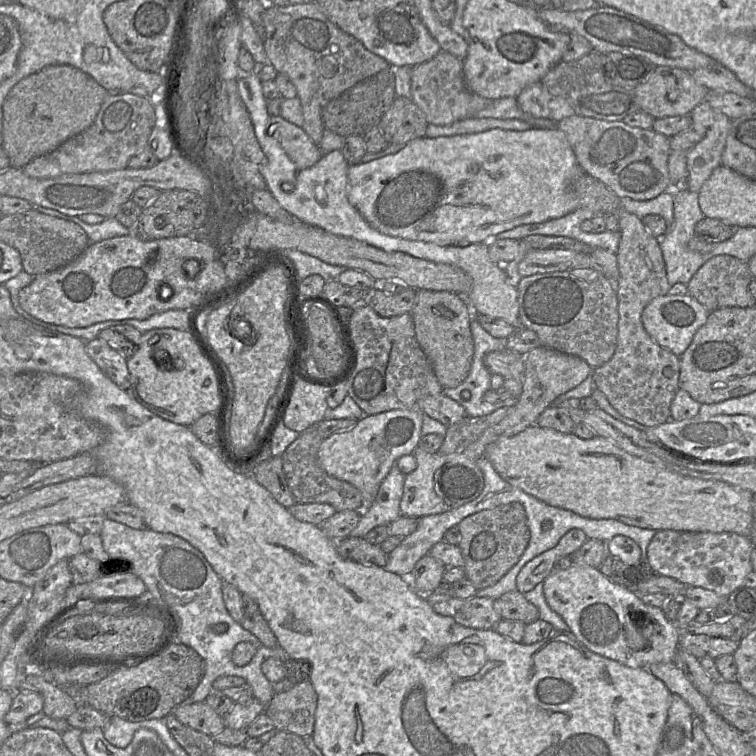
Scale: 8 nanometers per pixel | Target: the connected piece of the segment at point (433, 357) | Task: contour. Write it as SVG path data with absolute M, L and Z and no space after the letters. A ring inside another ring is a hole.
M417 290L415 305L411 310L416 339L429 360L442 388L455 388L469 375L474 341L470 322L474 312L465 297L449 291Z

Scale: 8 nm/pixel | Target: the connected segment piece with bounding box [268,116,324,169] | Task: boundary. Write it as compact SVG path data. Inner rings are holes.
M270 116L268 134L279 142L298 169L312 167L324 155L302 127L288 122L281 116Z

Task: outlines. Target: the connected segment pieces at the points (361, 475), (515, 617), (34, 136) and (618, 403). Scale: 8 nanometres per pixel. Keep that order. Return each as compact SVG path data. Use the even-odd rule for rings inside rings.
M393 409L374 415L363 415L351 429L342 429L324 439L317 458L322 469L330 476L355 486L362 495L362 505L357 509L361 516L373 504L379 487L392 465L403 455L413 454L422 437L423 413L418 409Z
M517 590L494 599L493 608L502 620L521 621L529 624L539 619L538 608L527 601L524 595Z
M50 65L18 82L3 103L2 147L11 168L23 168L31 160L55 150L71 137L83 132L94 121L108 91L90 75L70 65Z
M582 171L570 184L569 191L576 200L576 209L591 210L595 215L613 214L620 220L621 239L616 253L619 267L618 286L616 287L619 312L617 346L612 358L594 370L595 386L623 416L648 428L656 427L670 420L671 404L679 390L680 376L680 357L655 342L642 323L644 308L654 298L668 294L671 287L667 280L660 239L647 230L641 218L622 209L620 198L593 176Z

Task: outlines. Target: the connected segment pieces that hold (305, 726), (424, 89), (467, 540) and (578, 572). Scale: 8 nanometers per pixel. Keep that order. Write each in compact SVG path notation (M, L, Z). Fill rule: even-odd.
M310 680L295 684L290 690L275 693L265 714L273 721L275 729L295 733L301 737L311 736L314 731L317 694Z
M441 51L431 60L412 67L411 99L424 113L429 124L449 125L474 115L492 100L471 92L463 77L463 60Z
M517 502L486 509L464 518L458 525L461 540L458 544L464 559L464 572L477 590L495 585L508 571L518 563L523 555L529 540L530 531L527 525L527 516L524 507Z
M573 563L569 568L564 570L554 569L544 580L543 586L544 597L549 607L561 616L568 625L570 632L593 653L631 668L647 668L651 664L677 662L680 628L675 623L669 621L659 607L643 603L638 593L610 581L599 571L599 568L594 568L586 564ZM635 614L644 616L646 623L649 618L651 618L651 623L652 621L654 623L648 645L641 650L632 650L625 638L627 615L630 615L633 619L633 615Z

